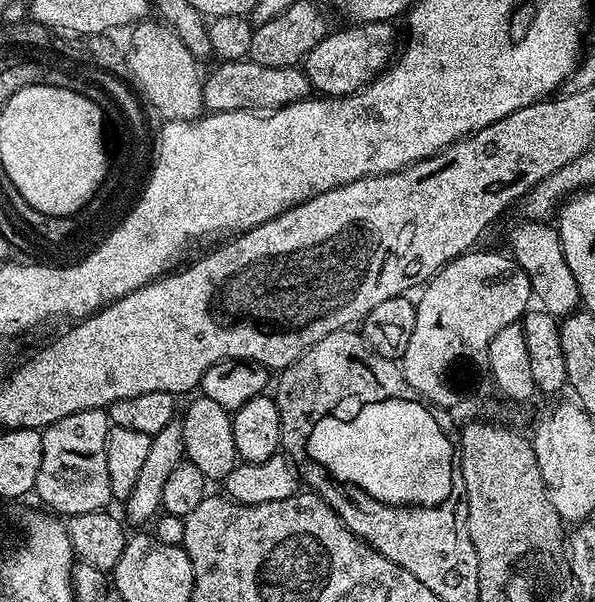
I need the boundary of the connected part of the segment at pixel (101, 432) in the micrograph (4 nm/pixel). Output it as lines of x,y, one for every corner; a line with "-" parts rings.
96,408
59,418
59,422
41,432
43,462
39,462
35,496
46,504
44,507
50,513
68,518
110,507
113,500
111,476
107,474
107,434
110,427
108,411

